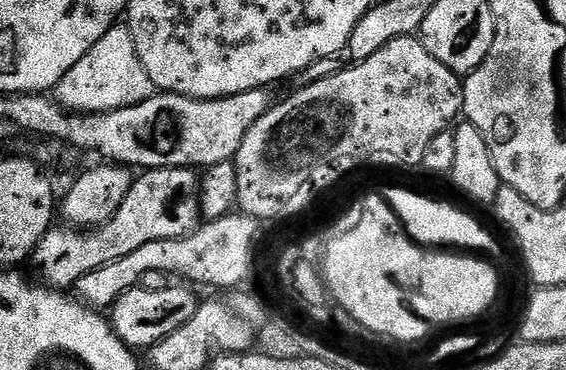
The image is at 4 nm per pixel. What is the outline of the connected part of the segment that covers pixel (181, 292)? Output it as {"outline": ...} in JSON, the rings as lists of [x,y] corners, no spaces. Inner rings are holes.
{"outline":[[[170,284],[164,291],[149,291],[136,285],[124,294],[119,295],[115,305],[110,307],[109,321],[125,345],[132,348],[150,348],[161,341],[167,334],[172,334],[178,326],[188,322],[197,309],[197,297],[186,285]],[[184,286],[184,287],[183,287]]]}

